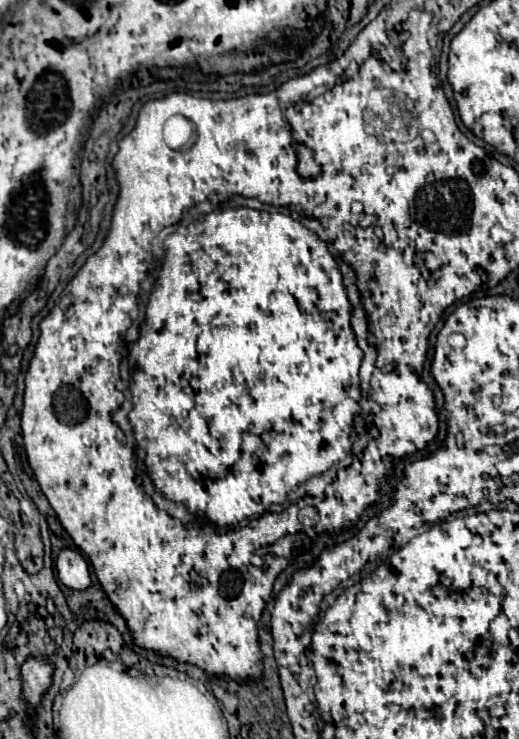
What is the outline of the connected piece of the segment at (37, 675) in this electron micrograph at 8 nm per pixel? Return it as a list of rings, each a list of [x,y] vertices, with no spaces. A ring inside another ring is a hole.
[[[30,658],[22,666],[22,682],[24,682],[24,698],[34,708],[40,704],[40,698],[48,690],[52,682],[54,666],[48,658]]]

